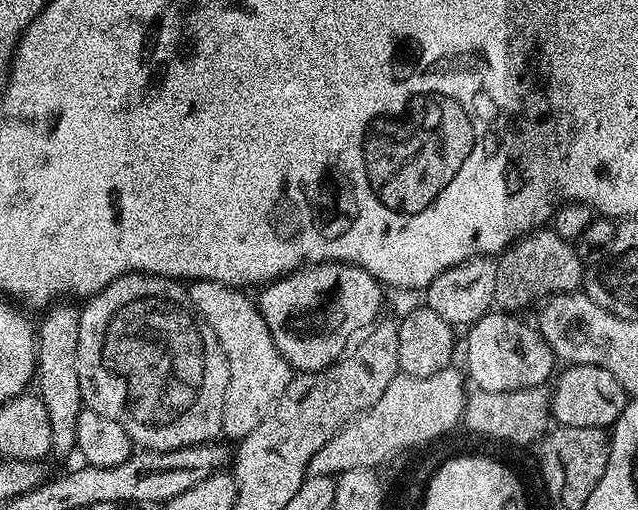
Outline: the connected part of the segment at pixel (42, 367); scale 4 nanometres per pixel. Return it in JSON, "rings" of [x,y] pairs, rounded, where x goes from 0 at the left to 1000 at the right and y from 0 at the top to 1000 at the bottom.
{"rings":[[[108,590],[86,594],[69,612],[64,637],[58,641],[58,686],[56,686],[56,753],[61,751],[58,775],[64,780],[71,800],[74,800],[75,822],[80,827],[82,845],[82,898],[96,904],[105,902],[111,892],[116,894],[121,857],[122,822],[130,800],[129,769],[124,761],[122,727],[122,673],[124,673],[124,625],[127,624],[125,604]]]}

